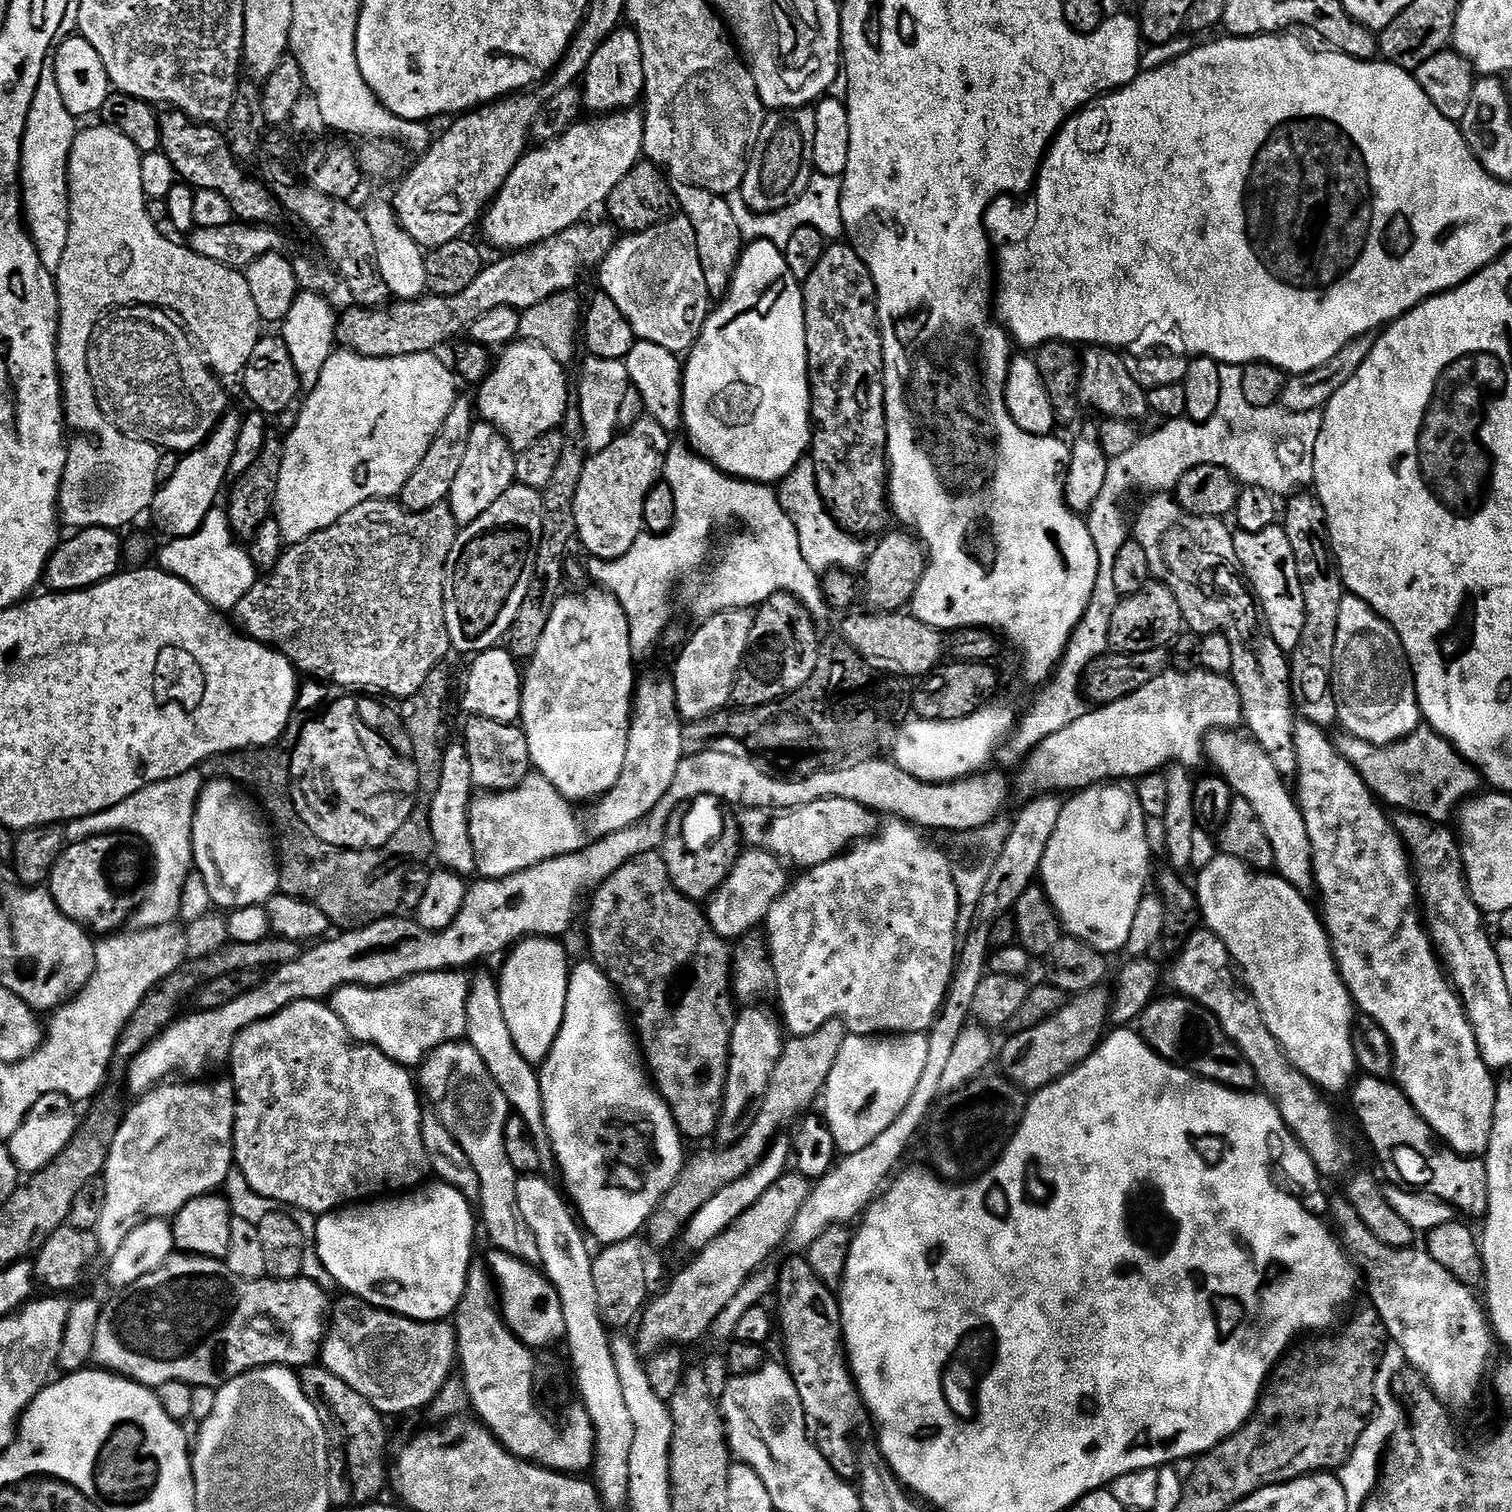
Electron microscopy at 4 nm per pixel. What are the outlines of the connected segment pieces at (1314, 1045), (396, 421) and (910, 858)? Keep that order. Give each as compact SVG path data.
M1217 854L1214 862L1210 862L1210 866L1199 869L1198 876L1200 881L1194 884L1194 891L1197 900L1200 902L1200 915L1202 917L1203 927L1208 928L1214 934L1218 934L1218 938L1222 938L1222 942L1226 942L1226 950L1230 953L1233 961L1244 971L1244 980L1248 983L1247 991L1250 993L1257 1006L1262 1010L1262 1018L1266 1022L1266 1026L1270 1030L1270 1034L1274 1034L1274 1038L1282 1046L1282 1050L1287 1054L1288 1060L1298 1070L1302 1070L1302 1074L1306 1074L1306 1078L1310 1078L1317 1088L1325 1093L1349 1091L1350 1085L1353 1083L1354 1077L1358 1072L1356 1055L1354 1054L1354 1046L1352 1045L1352 1033L1354 1024L1352 1019L1358 1016L1357 1009L1352 1002L1352 996L1348 993L1348 988L1342 982L1340 972L1336 968L1336 960L1332 957L1332 943L1328 941L1328 933L1324 931L1323 923L1318 915L1317 909L1307 904L1305 893L1299 892L1294 886L1290 886L1278 874L1256 874L1247 864L1243 864L1238 858L1233 856L1225 856Z
M347 350L333 351L326 366L322 366L318 386L311 388L303 397L302 403L299 405L300 413L296 416L296 425L293 426L292 433L284 440L282 470L276 491L276 508L280 525L284 531L284 539L289 545L310 538L318 530L326 530L330 526L334 526L334 522L338 522L338 518L342 518L342 514L354 510L354 506L362 506L362 502L399 497L402 486L406 486L406 482L410 482L410 474L414 474L414 470L418 470L418 462L422 462L422 458L426 458L426 450L430 450L430 442L434 442L438 430L442 430L442 422L446 422L446 414L450 414L454 402L458 399L457 377L454 375L453 369L449 365L447 368L438 357L439 355L431 352L423 352L398 358L372 358Z
M892 818L867 840L853 844L847 852L841 852L835 860L820 864L805 871L793 879L788 889L770 906L766 921L766 939L772 954L772 965L776 971L775 991L780 991L782 1023L792 1036L814 1034L818 1026L831 1020L840 1020L853 1036L874 1036L877 1034L907 1034L910 1032L927 1033L948 997L948 988L952 985L952 973L956 970L958 959L958 941L956 923L958 922L958 890L954 864L948 861L949 853L943 847L935 848L927 840L921 829L907 820Z

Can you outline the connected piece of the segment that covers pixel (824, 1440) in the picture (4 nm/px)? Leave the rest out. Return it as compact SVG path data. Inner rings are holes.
M796 1254L791 1257L793 1260L785 1262L781 1268L778 1268L778 1279L774 1289L775 1299L780 1299L780 1316L778 1312L778 1332L784 1335L784 1356L788 1373L792 1375L794 1382L798 1388L798 1398L802 1402L802 1410L806 1418L806 1430L808 1437L816 1444L816 1449L822 1454L822 1458L826 1458L826 1462L830 1462L830 1470L834 1470L834 1474L838 1474L842 1479L849 1482L857 1479L860 1471L860 1453L858 1451L857 1441L852 1441L851 1436L855 1434L856 1427L860 1424L860 1415L865 1415L866 1409L860 1398L860 1391L856 1389L856 1379L852 1376L852 1369L848 1367L848 1353L844 1346L844 1327L840 1321L840 1301L837 1293L829 1288L827 1284L823 1284L818 1278L818 1274L814 1274L814 1270L808 1265L807 1259L803 1255Z

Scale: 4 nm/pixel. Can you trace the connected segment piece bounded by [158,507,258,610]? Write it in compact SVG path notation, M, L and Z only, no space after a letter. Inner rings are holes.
M219 507L206 514L202 526L192 536L178 536L167 543L161 552L159 549L159 567L171 576L182 578L182 582L189 584L217 610L235 609L236 604L242 602L242 594L246 594L258 579L258 566L252 561L251 551L232 535L228 517Z

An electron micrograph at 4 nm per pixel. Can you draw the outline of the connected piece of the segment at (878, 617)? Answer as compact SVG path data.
M872 610L863 611L853 611L843 617L845 620L840 624L840 632L844 636L841 637L843 643L850 645L877 672L901 678L923 678L936 671L945 659L946 640L939 627L903 611L879 614Z

